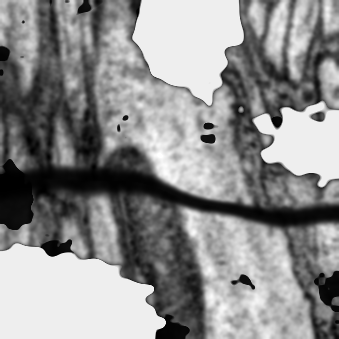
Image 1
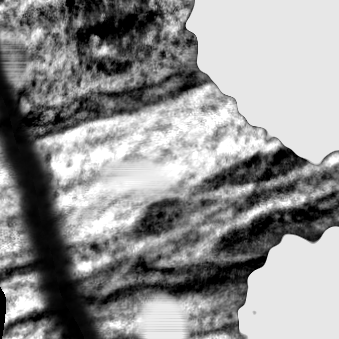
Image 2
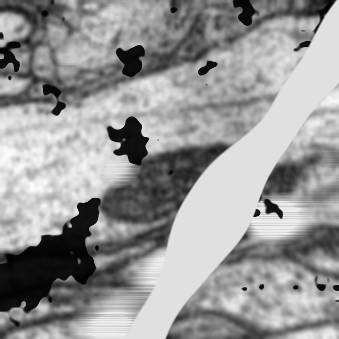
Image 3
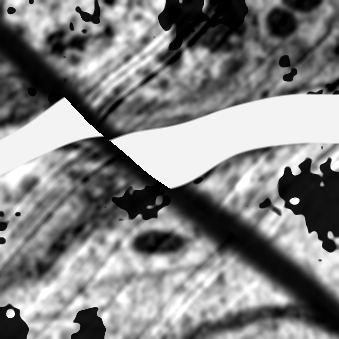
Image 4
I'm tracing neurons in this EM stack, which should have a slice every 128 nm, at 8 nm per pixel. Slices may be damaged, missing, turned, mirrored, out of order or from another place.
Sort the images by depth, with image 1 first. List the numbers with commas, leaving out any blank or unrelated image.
1, 3, 2, 4

